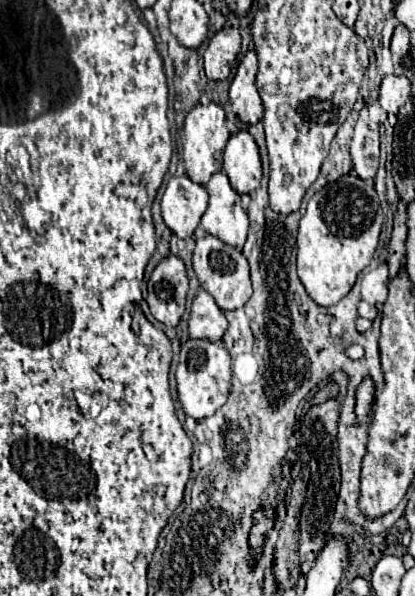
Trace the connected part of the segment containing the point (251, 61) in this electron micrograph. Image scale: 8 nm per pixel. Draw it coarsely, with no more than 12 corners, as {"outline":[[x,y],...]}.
{"outline":[[249,49],[233,77],[229,99],[243,123],[263,117],[255,87],[259,61]]}

